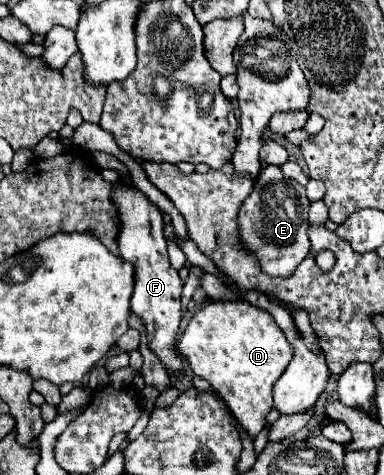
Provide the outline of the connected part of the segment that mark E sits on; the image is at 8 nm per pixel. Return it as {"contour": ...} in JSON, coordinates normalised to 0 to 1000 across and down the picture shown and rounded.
{"contour":[[[688,349],[667,371],[661,400],[635,421],[620,463],[641,522],[672,543],[682,568],[698,581],[745,585],[802,539],[807,531],[807,505],[797,497],[802,434],[807,421],[797,417],[792,392],[781,392],[766,379],[745,379],[724,349]]]}

